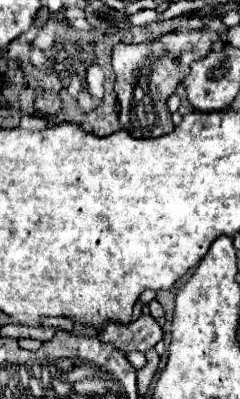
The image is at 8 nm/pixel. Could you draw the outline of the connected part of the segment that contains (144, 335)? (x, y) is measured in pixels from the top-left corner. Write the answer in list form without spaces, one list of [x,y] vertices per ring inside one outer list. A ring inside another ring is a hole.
[[[144,312],[130,326],[108,324],[106,328],[102,328],[98,338],[102,344],[104,342],[112,344],[122,352],[130,352],[130,350],[146,352],[148,348],[154,348],[154,344],[162,338],[162,328],[156,324],[156,320],[150,314]]]

